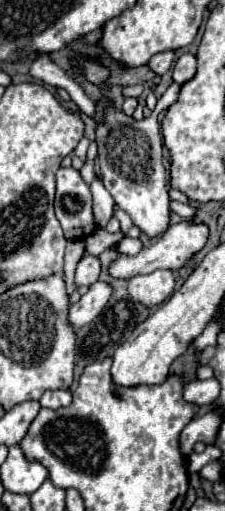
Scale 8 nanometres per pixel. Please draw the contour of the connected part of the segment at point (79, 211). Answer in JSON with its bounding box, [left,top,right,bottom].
[54,168,96,240]

